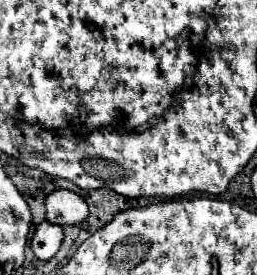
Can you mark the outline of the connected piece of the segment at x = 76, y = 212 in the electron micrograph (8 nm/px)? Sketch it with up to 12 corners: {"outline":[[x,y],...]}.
{"outline":[[71,190],[45,198],[47,222],[79,224],[89,214],[85,200]]}

